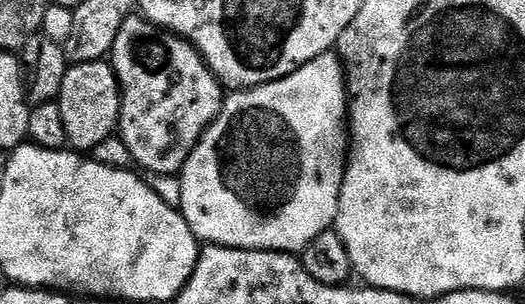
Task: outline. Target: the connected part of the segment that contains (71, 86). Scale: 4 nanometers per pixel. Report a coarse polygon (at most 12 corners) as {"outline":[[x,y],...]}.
{"outline":[[109,61],[70,66],[57,99],[66,145],[115,137],[122,92]]}

